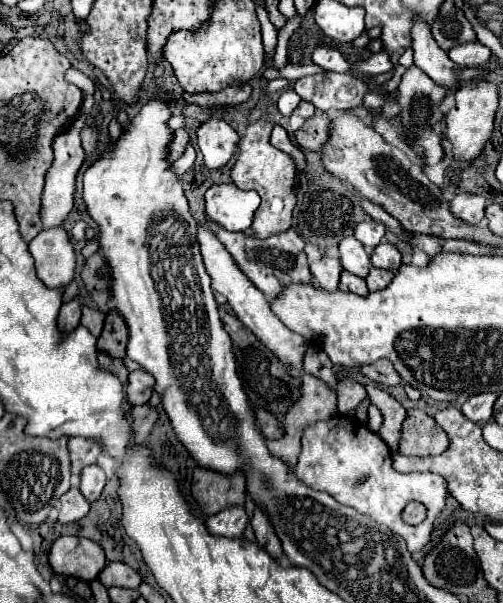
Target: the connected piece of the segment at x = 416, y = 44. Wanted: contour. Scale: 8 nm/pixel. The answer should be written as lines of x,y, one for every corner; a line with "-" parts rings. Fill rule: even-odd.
416,20
412,26
412,50
414,50
414,66
426,72
436,84
444,88
452,88
458,84
458,76
454,74
456,64
448,58
448,54
436,44
430,24

